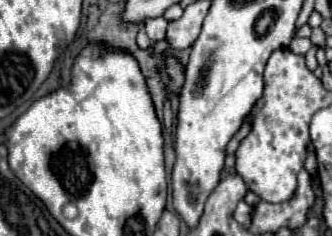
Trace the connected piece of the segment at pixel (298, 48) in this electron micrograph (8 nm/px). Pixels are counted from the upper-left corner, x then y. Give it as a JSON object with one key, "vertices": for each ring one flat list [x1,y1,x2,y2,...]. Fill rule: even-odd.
{"vertices":[[295,36,295,38,291,40,291,44,289,44,289,50,295,52,295,54,307,54,309,48,311,48,309,38,297,38,297,36]]}

